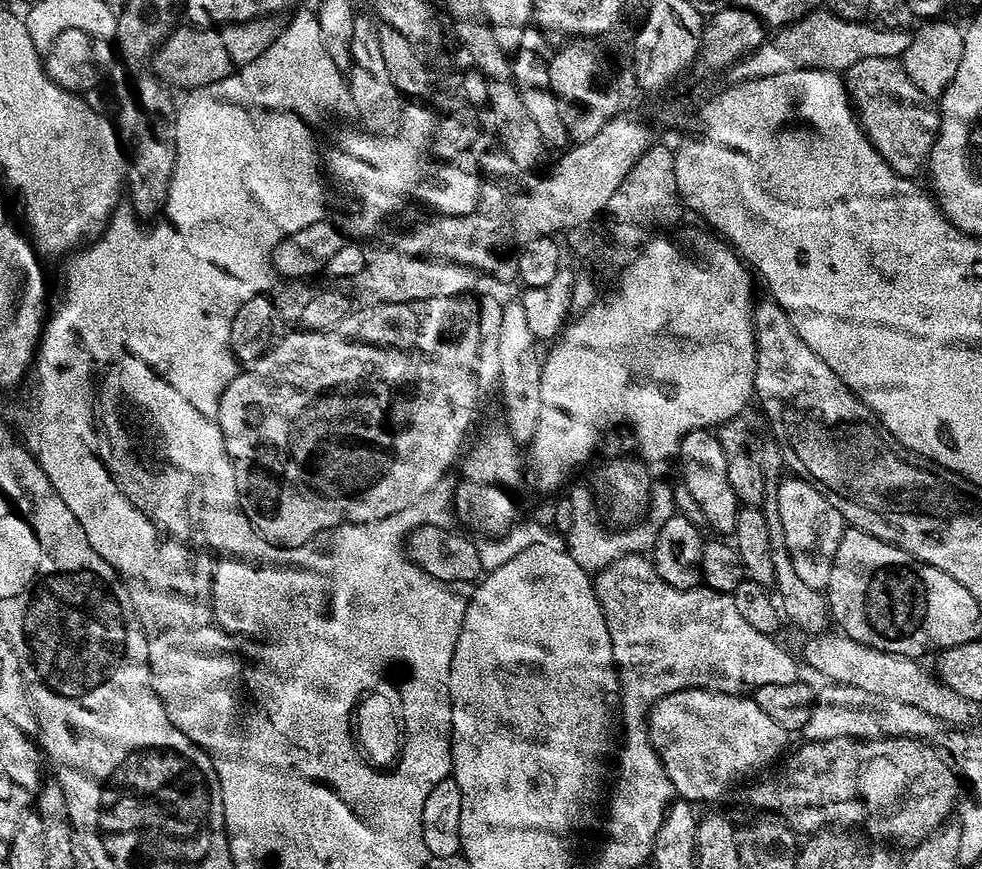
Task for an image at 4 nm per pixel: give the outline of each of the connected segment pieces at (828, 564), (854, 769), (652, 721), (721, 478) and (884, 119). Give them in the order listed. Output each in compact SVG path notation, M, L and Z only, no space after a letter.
M787 478L776 488L774 506L786 538L788 557L794 562L794 571L806 586L827 589L830 570L834 566L834 554L838 554L838 542L846 527L842 514L826 502L826 498L812 484L799 478Z
M910 736L884 739L838 737L809 740L802 744L781 768L773 767L764 774L769 776L762 777L748 792L748 800L754 807L778 814L779 819L797 834L815 834L833 826L844 830L859 826L873 838L879 838L892 846L901 844L904 850L911 850L928 836L934 835L949 821L951 816L948 815L957 811L961 799L961 777L935 747L923 740L912 739Z
M687 688L657 700L656 707L648 713L648 741L658 754L677 797L693 802L716 800L726 795L732 784L746 779L755 768L767 769L773 763L771 760L783 750L789 733L778 722L774 722L755 699L748 698L744 694L732 696L728 692Z
M703 428L686 434L686 438L682 438L680 443L679 460L680 472L684 475L682 487L698 502L698 507L704 515L704 524L716 531L713 533L731 534L742 505L730 486L730 478L726 478L726 454L722 454L722 446L715 431Z
M862 58L862 62L854 62L854 66L850 66L842 76L844 86L848 89L848 98L852 102L852 107L856 110L856 118L864 128L864 132L868 136L868 140L874 146L874 150L878 150L878 154L882 154L882 158L886 158L886 162L890 166L890 170L894 170L900 176L916 178L925 171L928 163L928 155L932 152L932 147L936 141L936 135L940 129L940 113L935 107L930 105L929 97L922 94L922 90L918 90L918 86L914 86L914 82L910 82L910 78L906 74L903 63L897 58Z

